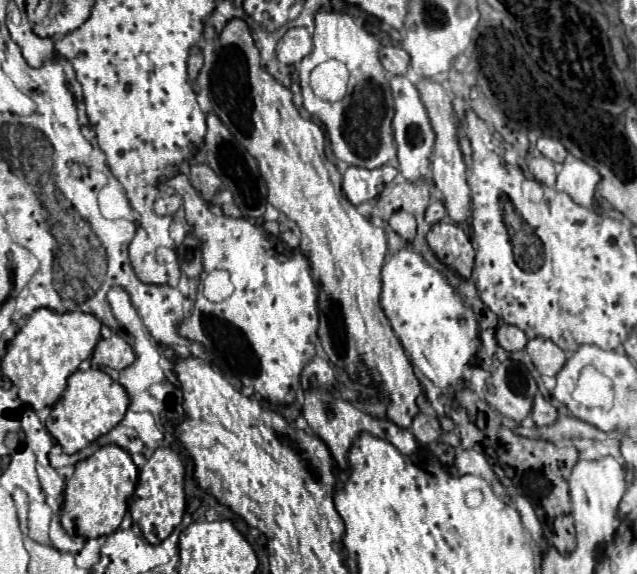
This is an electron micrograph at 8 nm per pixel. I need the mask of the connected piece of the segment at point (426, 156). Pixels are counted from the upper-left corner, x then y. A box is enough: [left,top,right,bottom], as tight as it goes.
[390,76,436,182]

